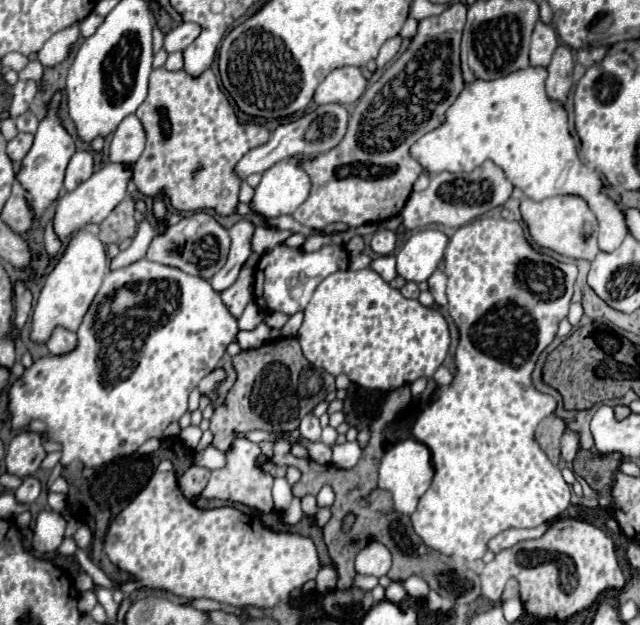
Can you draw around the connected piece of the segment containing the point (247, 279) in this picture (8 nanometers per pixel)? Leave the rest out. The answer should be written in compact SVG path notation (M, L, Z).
M242 267L238 279L222 291L222 301L234 317L240 317L250 301L254 301L254 269Z

